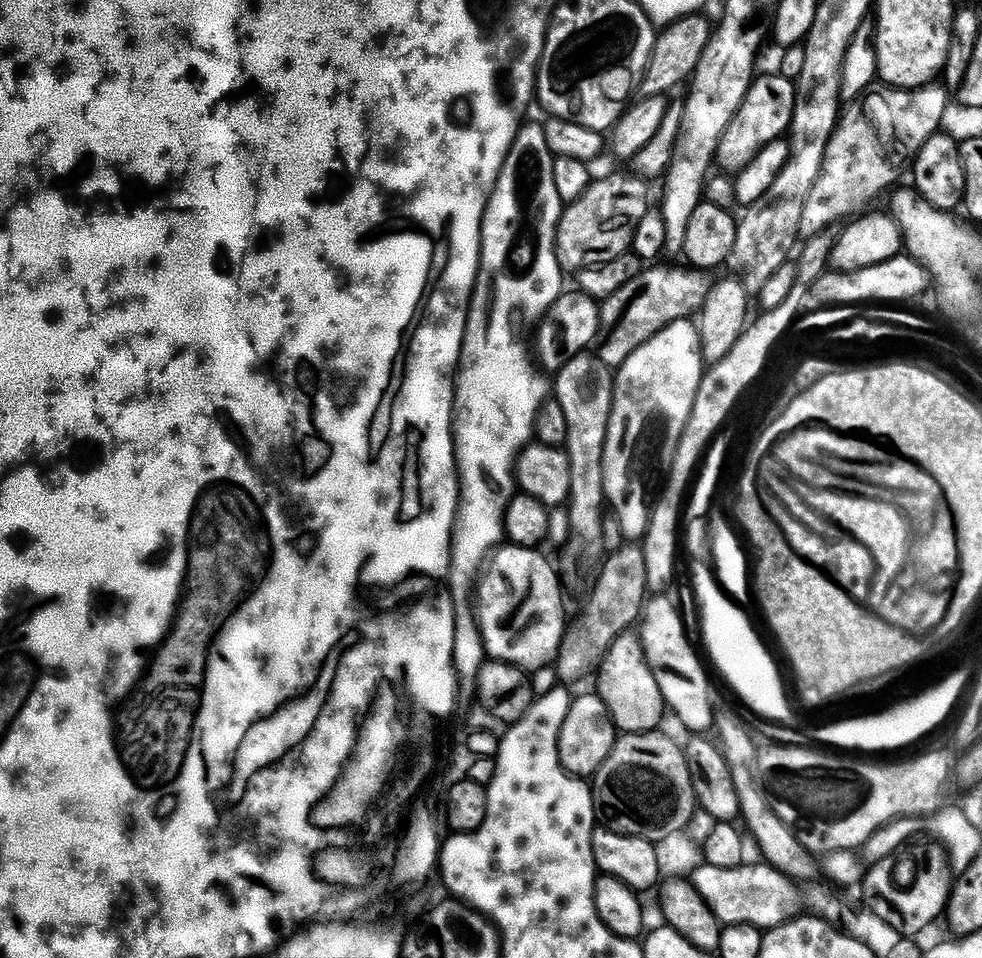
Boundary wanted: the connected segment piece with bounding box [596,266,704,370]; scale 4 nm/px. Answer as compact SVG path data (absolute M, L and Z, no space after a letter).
M660 266L651 267L654 269L634 277L630 282L625 281L621 289L603 303L602 310L605 315L619 314L606 342L596 352L604 367L619 369L638 346L645 344L668 324L689 317L690 311L697 311L702 306L703 295L695 292L694 282L686 273L680 270L667 272L664 268L656 267Z

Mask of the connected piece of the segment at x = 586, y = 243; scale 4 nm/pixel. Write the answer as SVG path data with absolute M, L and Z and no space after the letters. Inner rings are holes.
M639 175L593 179L583 194L563 209L556 228L556 256L564 270L595 269L623 257L631 249L634 230L650 210L648 188Z

